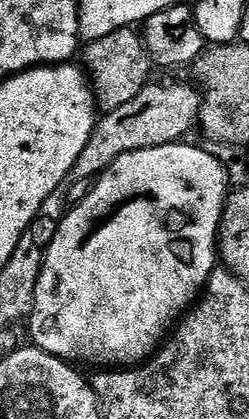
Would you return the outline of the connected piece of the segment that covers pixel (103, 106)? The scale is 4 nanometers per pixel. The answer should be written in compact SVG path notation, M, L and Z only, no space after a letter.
M130 27L117 29L109 33L109 37L90 40L81 59L84 59L82 62L95 92L98 110L103 113L121 109L121 105L133 101L133 97L137 97L137 93L141 93L152 82L153 64L147 46L143 43L142 34Z

